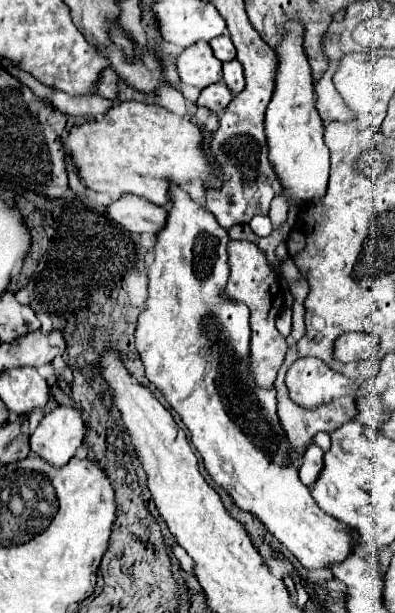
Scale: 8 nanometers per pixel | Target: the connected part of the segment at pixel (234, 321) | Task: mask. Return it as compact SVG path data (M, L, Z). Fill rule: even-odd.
M172 187L170 189L172 195L172 203L168 207L168 219L166 219L166 227L158 233L158 243L154 249L154 263L148 269L148 299L146 299L146 309L138 315L138 327L136 327L136 349L142 357L142 363L146 367L146 377L156 385L156 389L166 397L166 401L170 403L170 407L182 417L184 425L190 429L190 439L194 443L194 447L198 449L198 453L204 459L204 467L208 471L208 475L212 477L212 481L222 487L232 499L234 503L242 509L252 513L256 519L260 519L260 523L300 561L302 567L306 569L328 569L330 563L340 563L340 559L346 559L346 555L350 555L352 545L354 545L354 537L356 533L352 529L348 529L344 523L340 523L338 519L330 517L328 513L324 513L316 501L310 495L310 489L306 485L300 483L298 479L298 465L294 465L294 461L290 459L290 443L286 439L286 433L280 425L280 419L276 415L276 389L264 389L258 387L254 383L254 377L250 377L248 373L248 363L250 363L250 323L248 323L248 307L240 301L230 299L224 289L226 289L226 281L230 275L230 267L228 267L228 253L226 253L226 245L228 245L228 233L224 227L218 225L218 221L214 219L214 215L206 209L202 209L200 205L196 205L180 187Z

